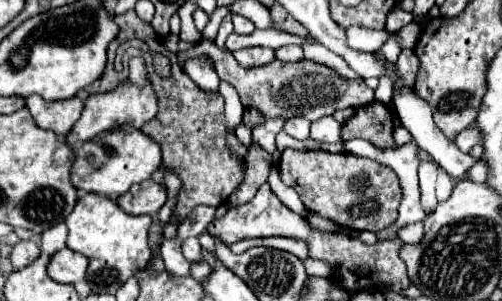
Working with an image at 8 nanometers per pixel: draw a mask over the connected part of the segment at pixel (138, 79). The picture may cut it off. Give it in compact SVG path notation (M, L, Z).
M135 57L135 59L131 59L131 81L119 85L111 93L87 97L83 113L81 113L79 121L73 125L73 129L65 135L65 141L67 143L87 141L87 139L93 139L95 135L99 135L103 131L119 129L123 125L129 125L133 129L141 129L151 117L155 117L155 113L157 113L155 93L151 93L151 83L147 81L147 73L145 73L145 63L141 57Z

